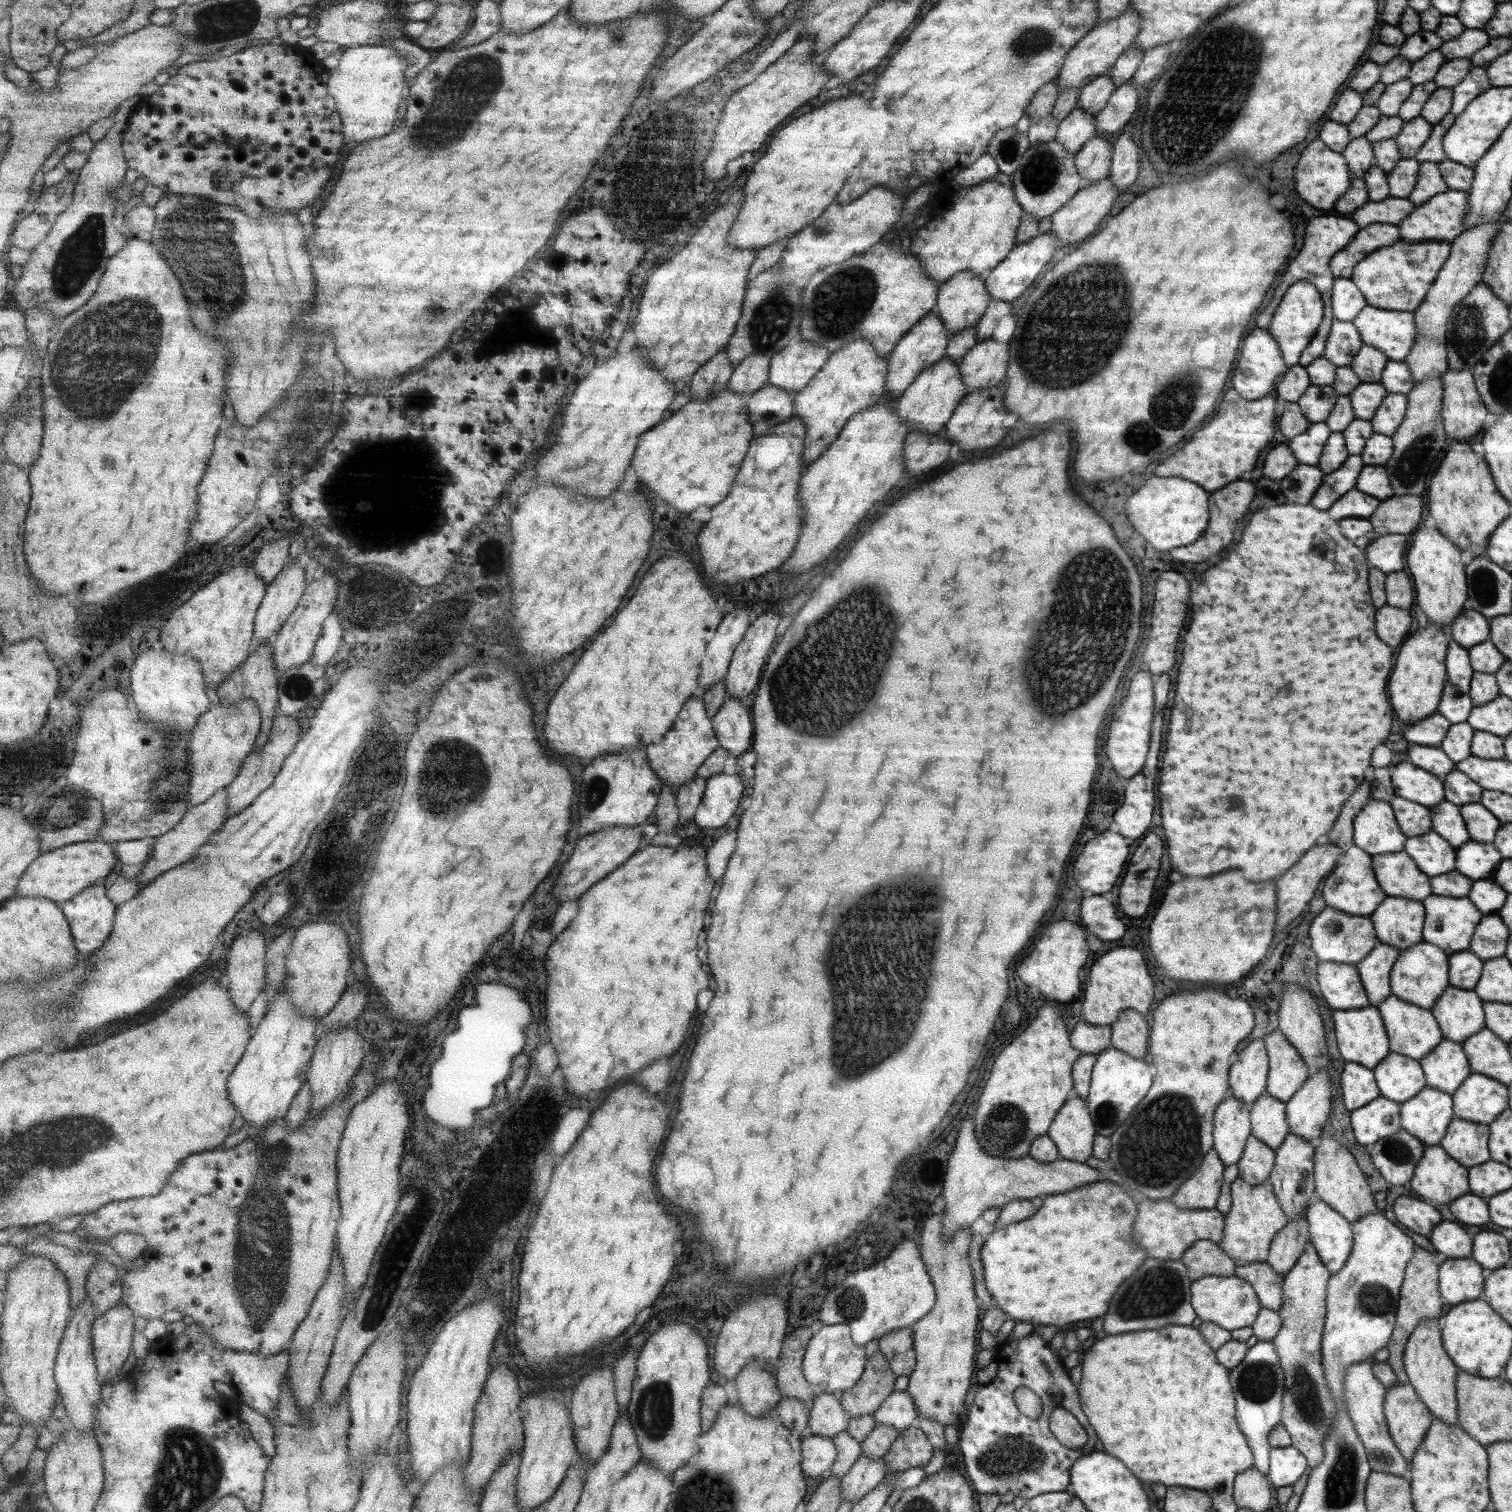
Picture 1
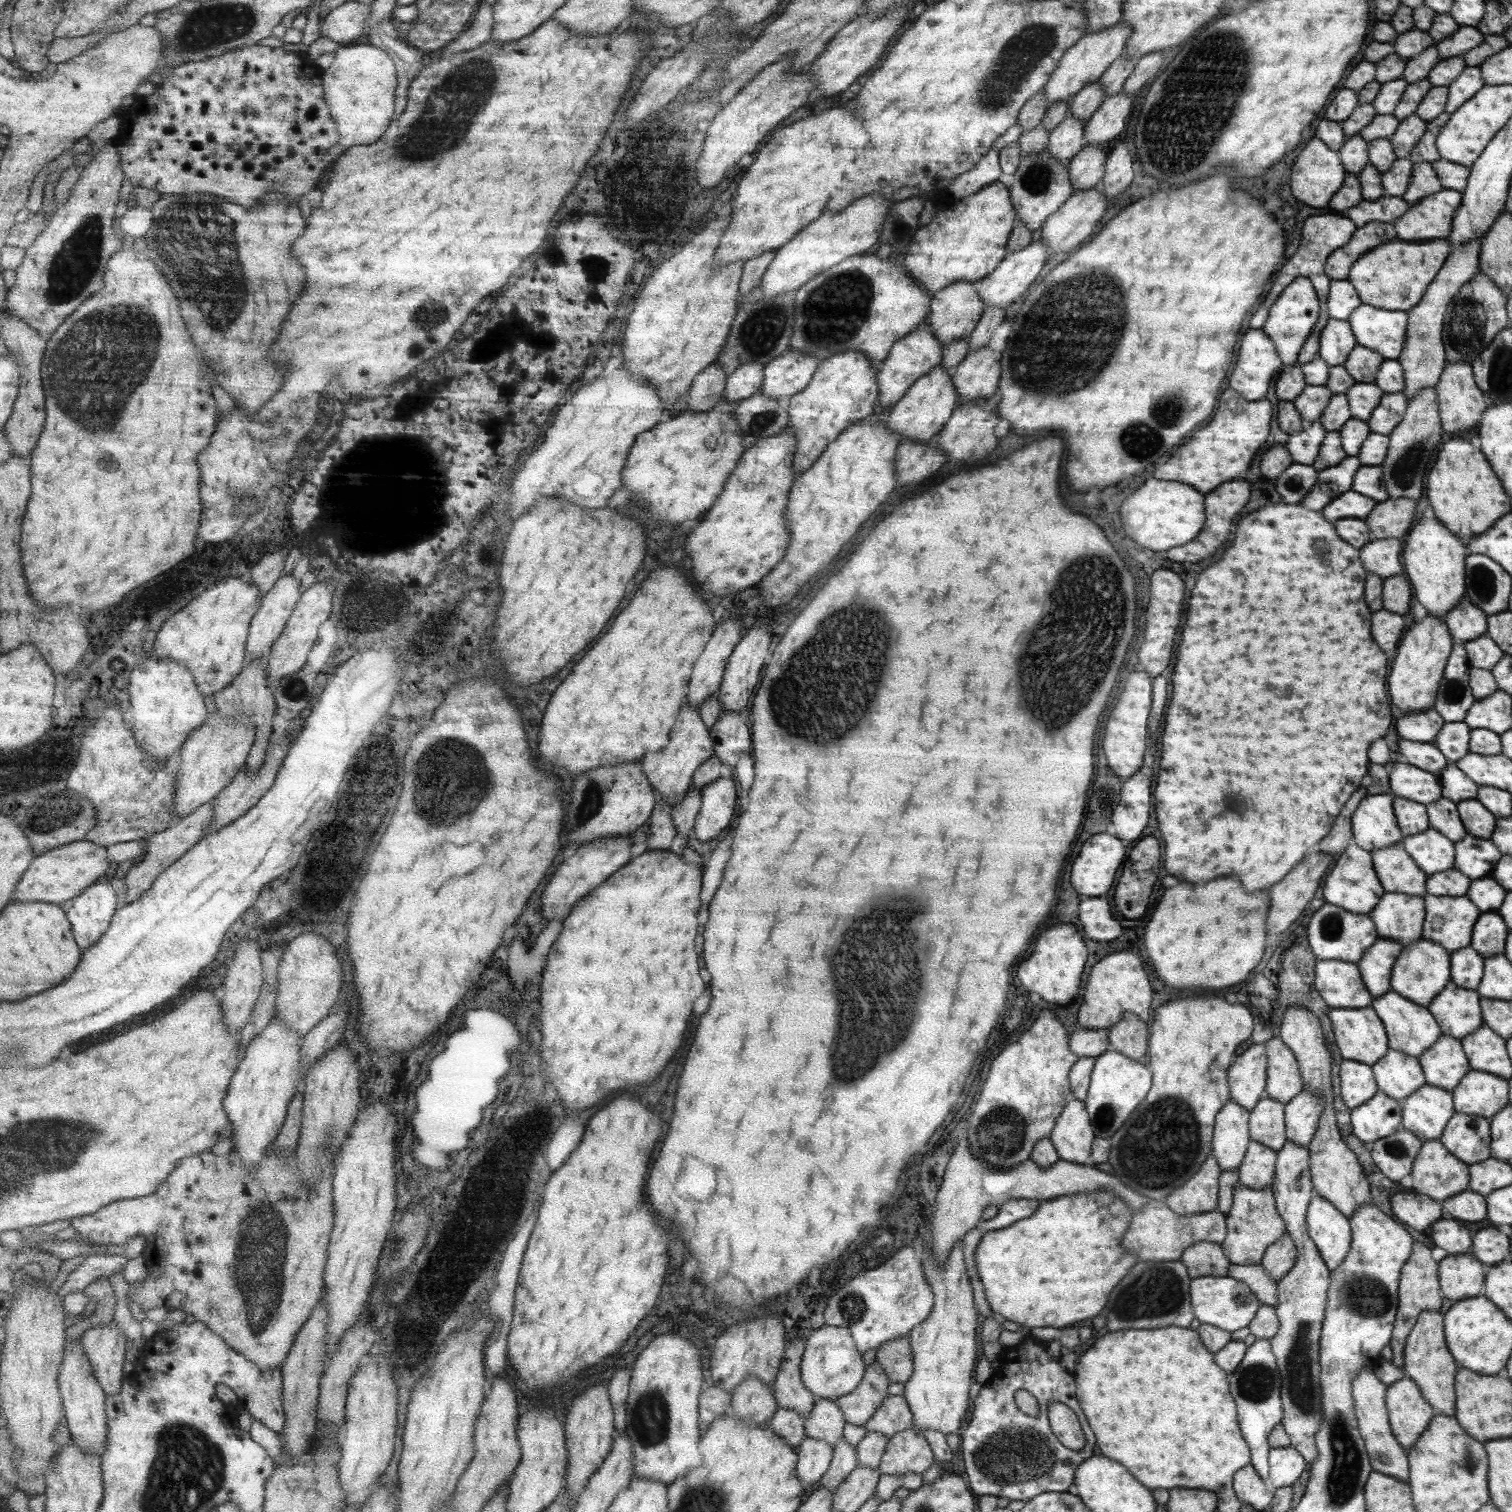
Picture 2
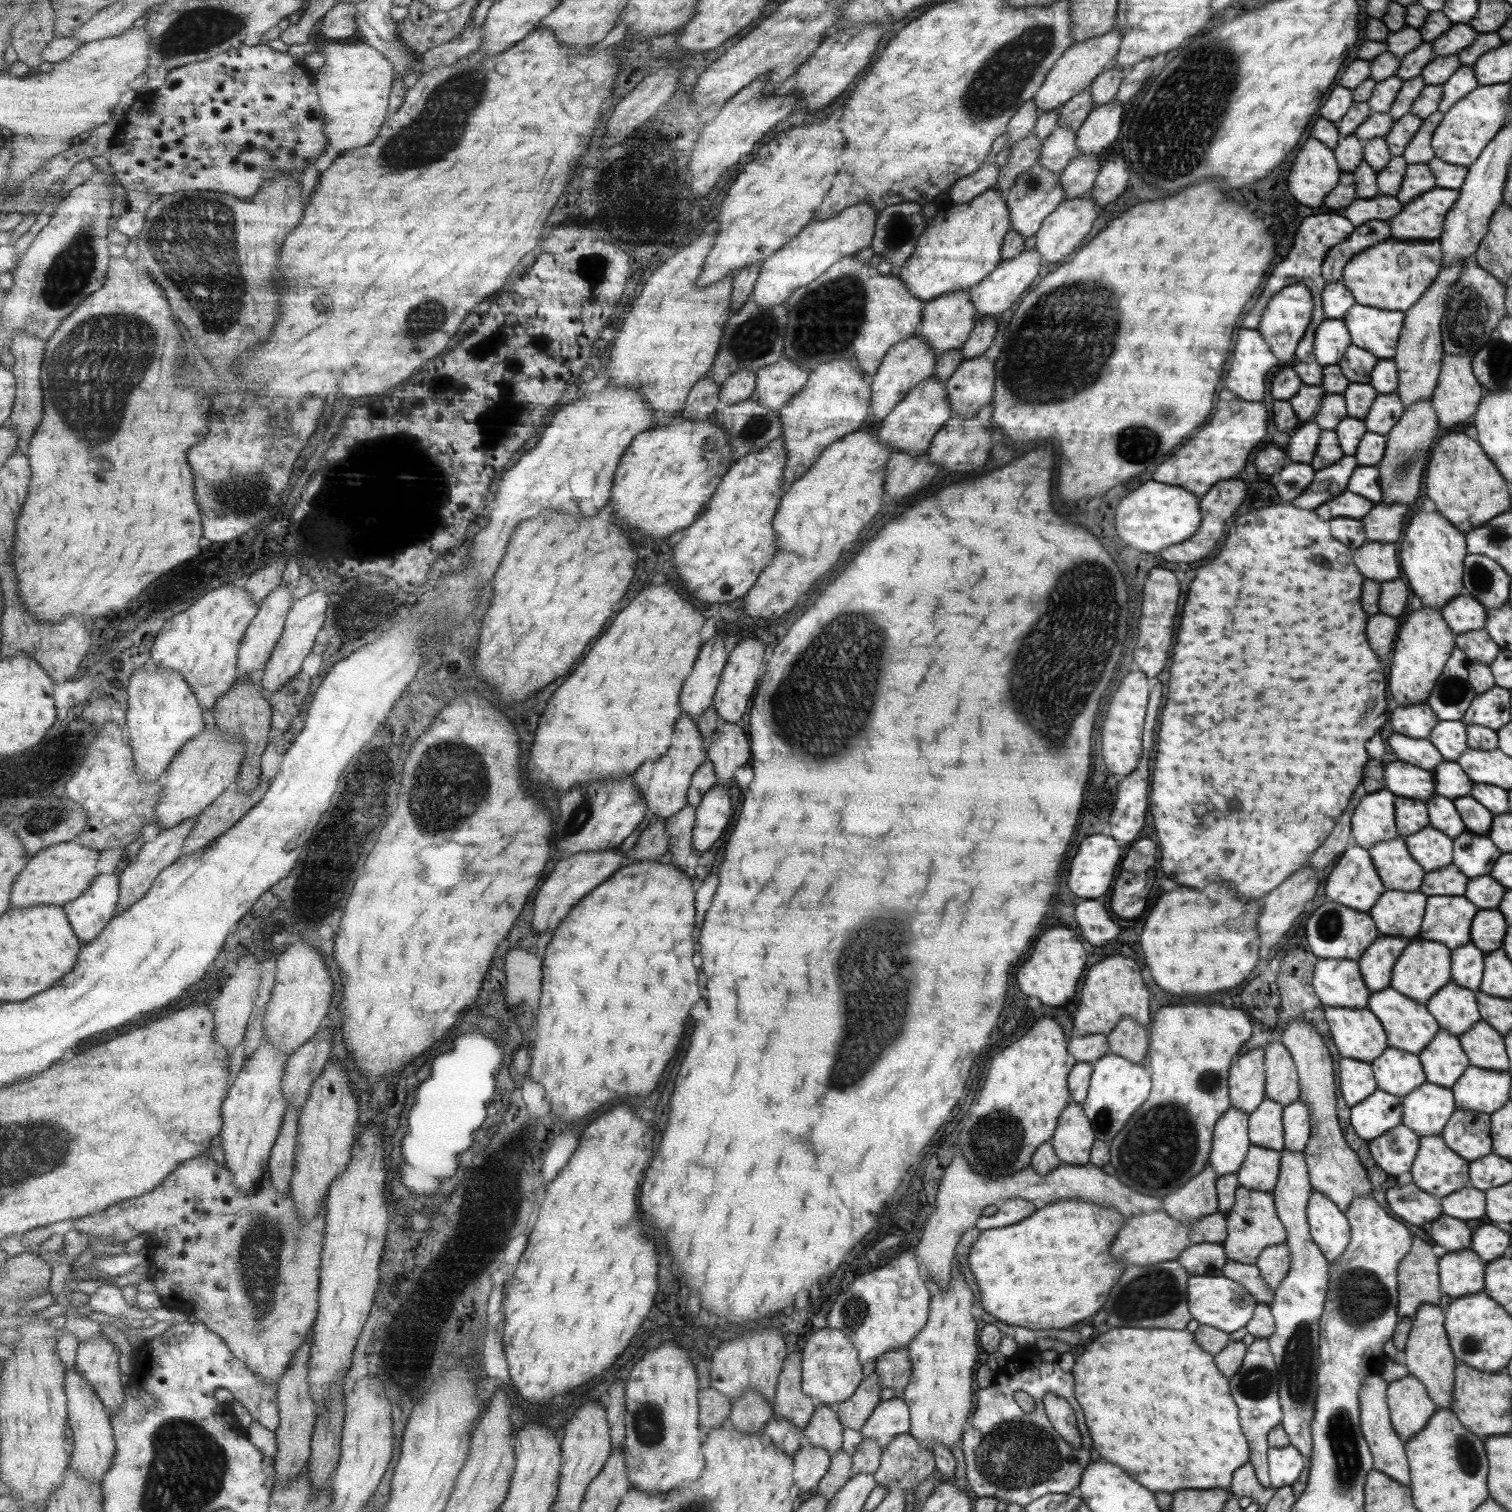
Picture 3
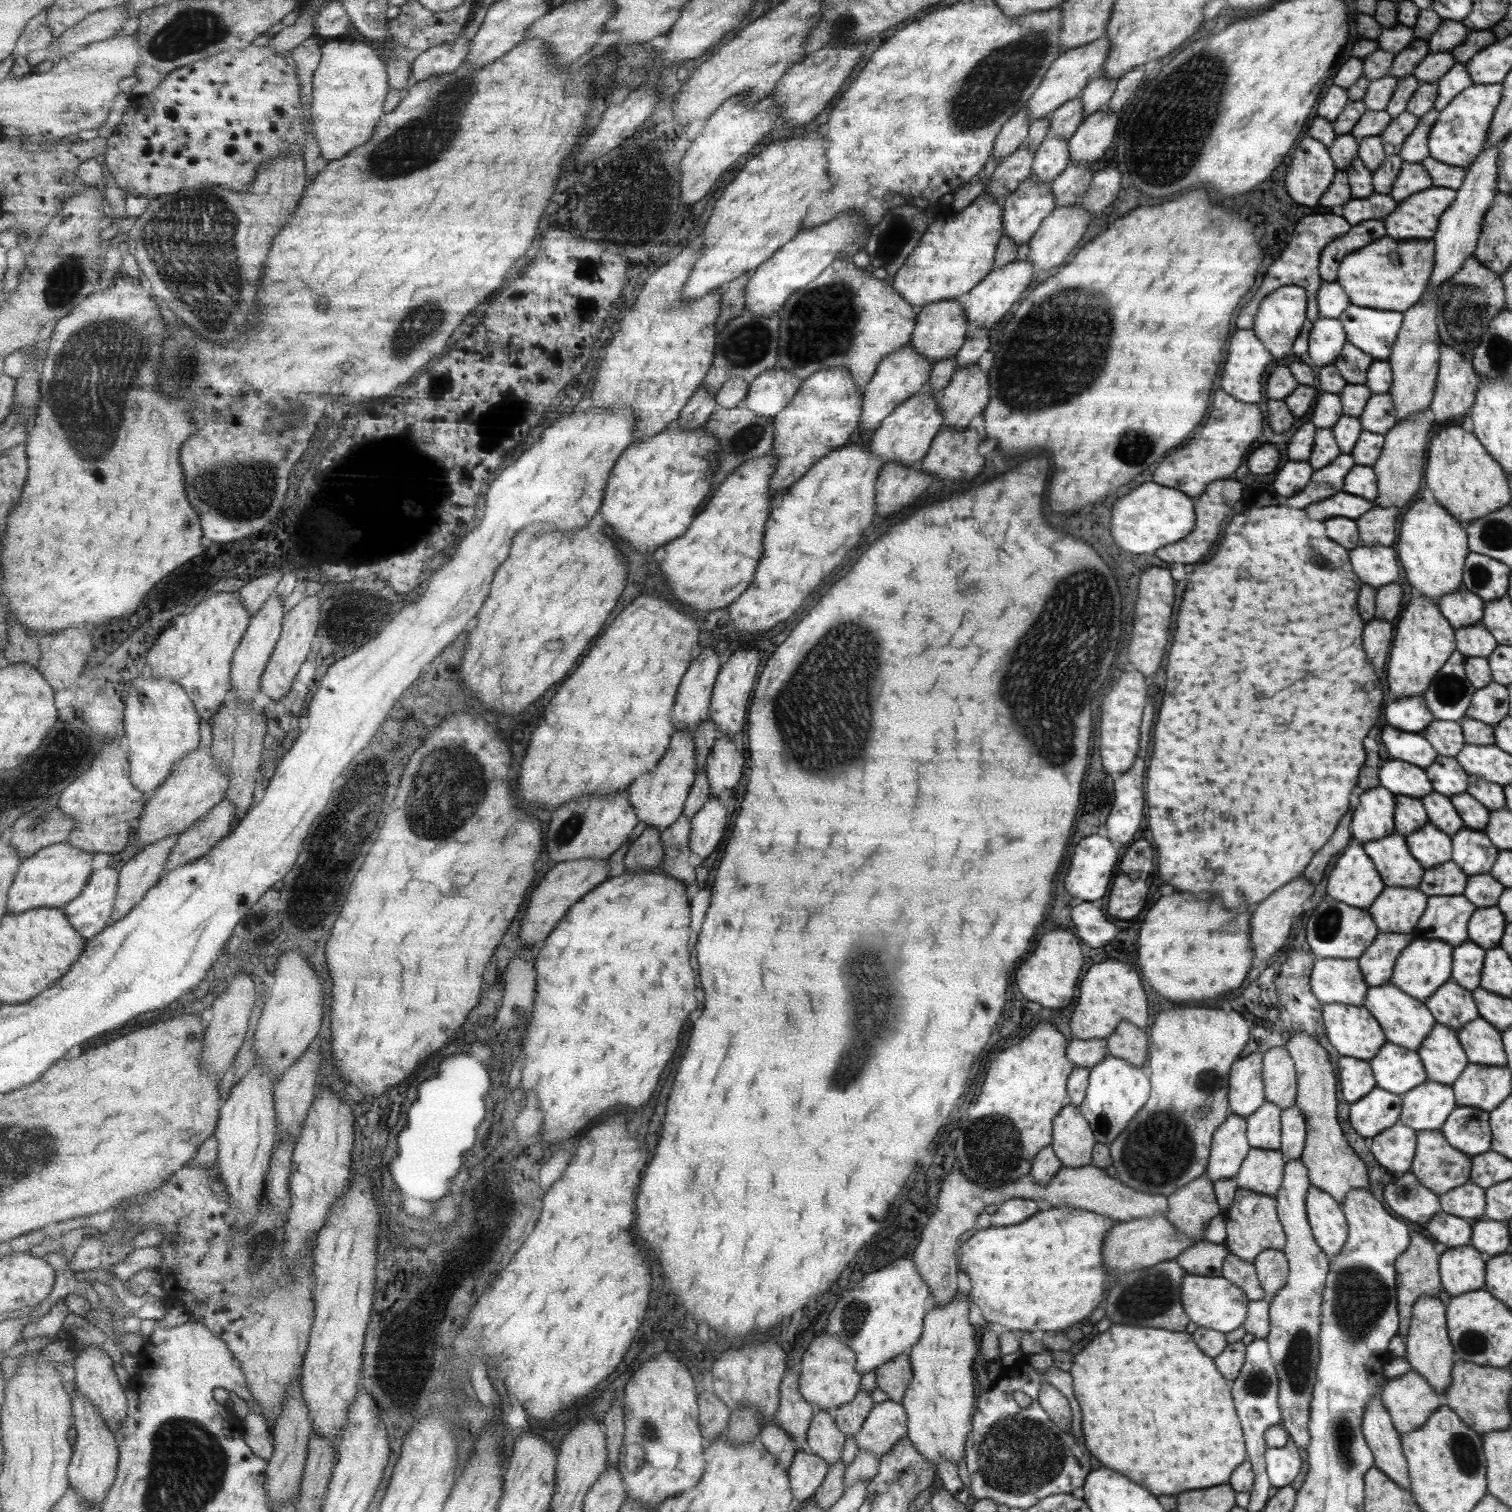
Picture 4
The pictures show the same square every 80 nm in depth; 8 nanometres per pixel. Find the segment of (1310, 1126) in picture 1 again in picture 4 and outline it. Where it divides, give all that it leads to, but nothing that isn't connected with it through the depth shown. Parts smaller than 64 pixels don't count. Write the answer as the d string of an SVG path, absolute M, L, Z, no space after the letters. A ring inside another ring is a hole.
M1296 1106L1285 1109L1280 1115L1280 1153L1285 1160L1300 1160L1307 1137L1307 1123Z

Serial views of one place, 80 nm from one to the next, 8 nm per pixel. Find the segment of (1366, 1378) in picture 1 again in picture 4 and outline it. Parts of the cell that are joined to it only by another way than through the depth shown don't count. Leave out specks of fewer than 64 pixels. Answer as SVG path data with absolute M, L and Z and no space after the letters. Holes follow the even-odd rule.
M1380 1394L1365 1406L1361 1430L1375 1459L1374 1467L1388 1475L1397 1486L1409 1490L1411 1479L1400 1432L1392 1425L1391 1415L1381 1402Z

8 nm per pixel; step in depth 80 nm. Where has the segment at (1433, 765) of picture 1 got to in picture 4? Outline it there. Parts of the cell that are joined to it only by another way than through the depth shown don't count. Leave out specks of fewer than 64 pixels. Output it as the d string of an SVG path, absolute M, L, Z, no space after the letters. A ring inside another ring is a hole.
M1385 726L1381 732L1381 740L1395 760L1401 760L1408 764L1425 770L1436 761L1436 751L1422 734L1413 734L1401 729Z

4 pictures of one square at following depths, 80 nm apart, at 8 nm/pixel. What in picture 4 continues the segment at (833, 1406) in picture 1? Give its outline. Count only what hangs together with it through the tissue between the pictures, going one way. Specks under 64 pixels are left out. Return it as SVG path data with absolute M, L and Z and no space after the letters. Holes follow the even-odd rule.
M814 1411L805 1439L810 1448L810 1453L819 1455L819 1458L827 1464L841 1458L845 1435L827 1411Z

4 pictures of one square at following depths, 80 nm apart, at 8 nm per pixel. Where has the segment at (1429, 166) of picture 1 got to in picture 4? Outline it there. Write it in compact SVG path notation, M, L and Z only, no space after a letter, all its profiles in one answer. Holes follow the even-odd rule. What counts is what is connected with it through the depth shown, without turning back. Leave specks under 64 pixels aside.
M1405 161L1401 162L1399 175L1393 183L1393 189L1388 194L1393 202L1397 204L1404 202L1405 198L1411 197L1411 194L1432 187L1431 176L1424 170L1419 163L1412 164Z

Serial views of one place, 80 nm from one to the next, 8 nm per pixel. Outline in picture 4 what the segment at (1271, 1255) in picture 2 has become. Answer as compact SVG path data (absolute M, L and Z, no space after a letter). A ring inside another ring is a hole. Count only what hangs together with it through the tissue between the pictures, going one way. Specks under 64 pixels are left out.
M1267 1249L1256 1256L1253 1261L1256 1275L1267 1298L1284 1288L1288 1276L1288 1259L1283 1251Z

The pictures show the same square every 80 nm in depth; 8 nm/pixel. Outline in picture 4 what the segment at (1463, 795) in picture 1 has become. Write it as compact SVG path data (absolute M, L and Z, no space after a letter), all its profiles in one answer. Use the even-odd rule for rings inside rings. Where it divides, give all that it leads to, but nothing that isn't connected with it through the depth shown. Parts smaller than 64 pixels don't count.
M1438 755L1425 771L1432 783L1432 790L1437 794L1451 798L1454 794L1466 792L1469 774L1461 768L1455 757Z

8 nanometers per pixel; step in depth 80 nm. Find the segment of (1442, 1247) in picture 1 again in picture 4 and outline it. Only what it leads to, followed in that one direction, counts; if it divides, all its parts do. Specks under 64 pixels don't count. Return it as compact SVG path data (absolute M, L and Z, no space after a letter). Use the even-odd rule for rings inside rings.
M1443 1211L1431 1217L1425 1228L1435 1242L1443 1244L1447 1249L1469 1244L1469 1236L1472 1236L1471 1226L1467 1224L1467 1220L1463 1222L1456 1215L1445 1214Z

